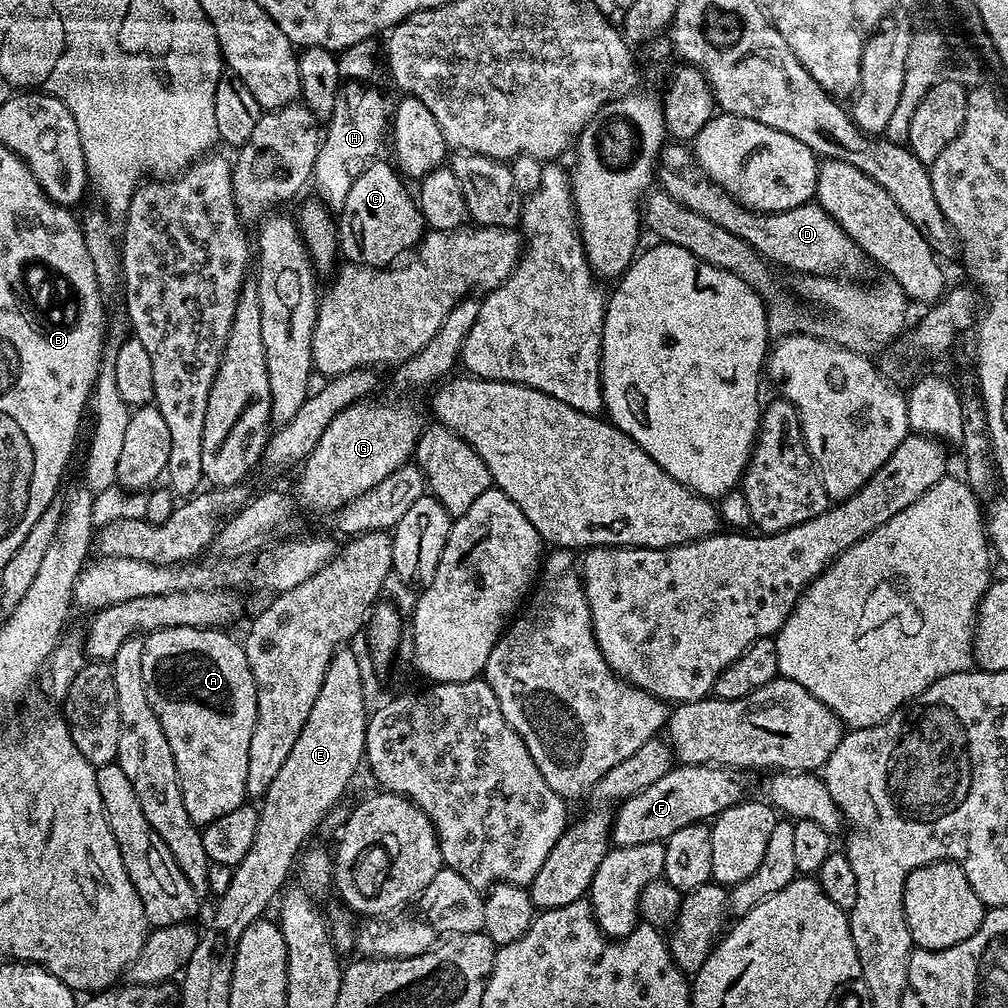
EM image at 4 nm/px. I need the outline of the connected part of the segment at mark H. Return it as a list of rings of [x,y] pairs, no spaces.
[[[372,86],[353,87],[356,89],[349,96],[347,93],[342,100],[342,108],[345,108],[345,112],[343,110],[333,112],[332,119],[326,124],[328,134],[326,130],[326,135],[318,150],[317,161],[314,162],[311,183],[320,187],[321,194],[319,195],[322,197],[322,203],[329,210],[338,210],[344,205],[346,194],[350,194],[350,186],[354,186],[358,174],[362,174],[362,170],[366,170],[366,166],[381,155],[380,147],[383,144],[385,147],[386,144],[386,133],[390,128],[390,104],[384,101],[384,96],[378,89],[368,87]]]

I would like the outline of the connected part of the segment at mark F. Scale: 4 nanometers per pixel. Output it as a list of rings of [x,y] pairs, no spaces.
[[[680,764],[662,774],[658,782],[646,786],[629,800],[623,801],[612,820],[611,843],[617,848],[642,846],[642,842],[666,842],[674,830],[698,824],[725,812],[731,804],[745,799],[743,771],[715,764]]]

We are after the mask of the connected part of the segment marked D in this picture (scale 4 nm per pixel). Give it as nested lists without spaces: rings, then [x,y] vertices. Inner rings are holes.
[[[665,143],[658,161],[658,184],[670,198],[702,214],[702,218],[710,218],[710,222],[722,226],[722,230],[742,238],[773,265],[781,264],[792,272],[805,272],[803,275],[808,278],[854,278],[866,264],[866,257],[858,245],[819,204],[809,202],[785,212],[752,212],[743,208],[726,189],[698,173],[698,165],[683,143]]]

